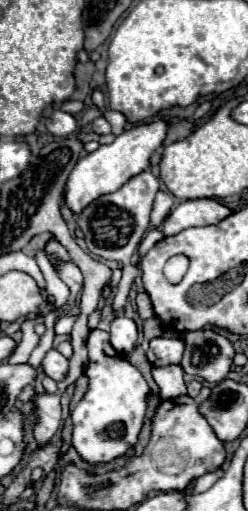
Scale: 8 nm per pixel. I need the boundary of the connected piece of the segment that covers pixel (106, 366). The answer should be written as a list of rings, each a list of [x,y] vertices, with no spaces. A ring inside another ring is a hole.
[[[91,330],[87,338],[87,350],[89,350],[89,362],[85,366],[85,374],[89,378],[89,388],[77,408],[71,412],[73,418],[73,446],[91,464],[97,462],[111,462],[117,456],[123,456],[131,446],[135,446],[139,430],[143,426],[145,418],[145,398],[149,394],[149,386],[141,372],[137,372],[135,366],[131,366],[123,354],[119,354],[111,342],[109,332],[105,330]],[[113,424],[125,426],[125,436],[121,438],[109,438],[109,428]]]

